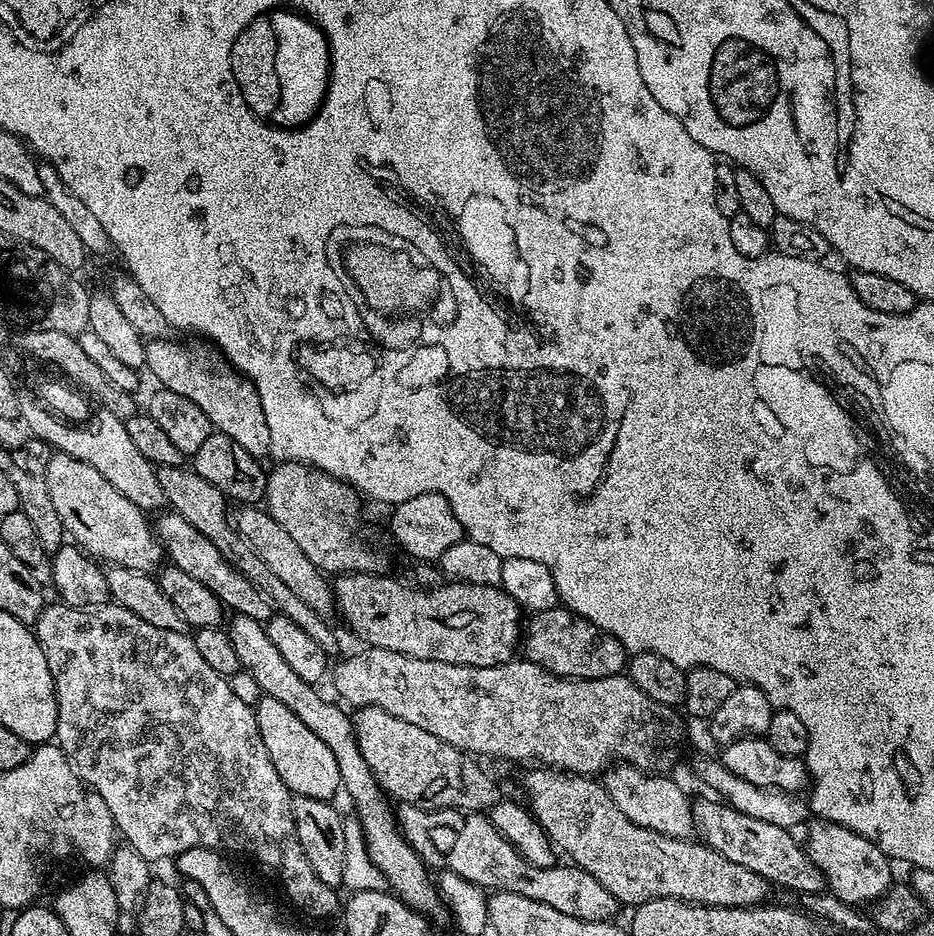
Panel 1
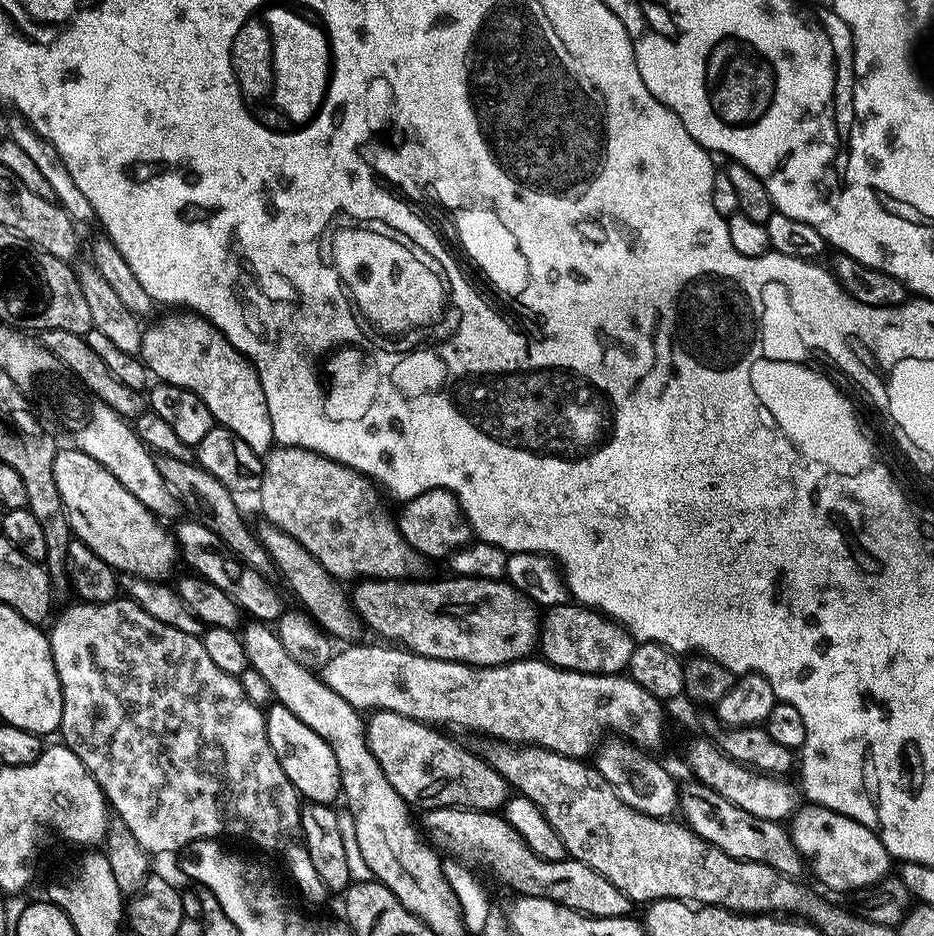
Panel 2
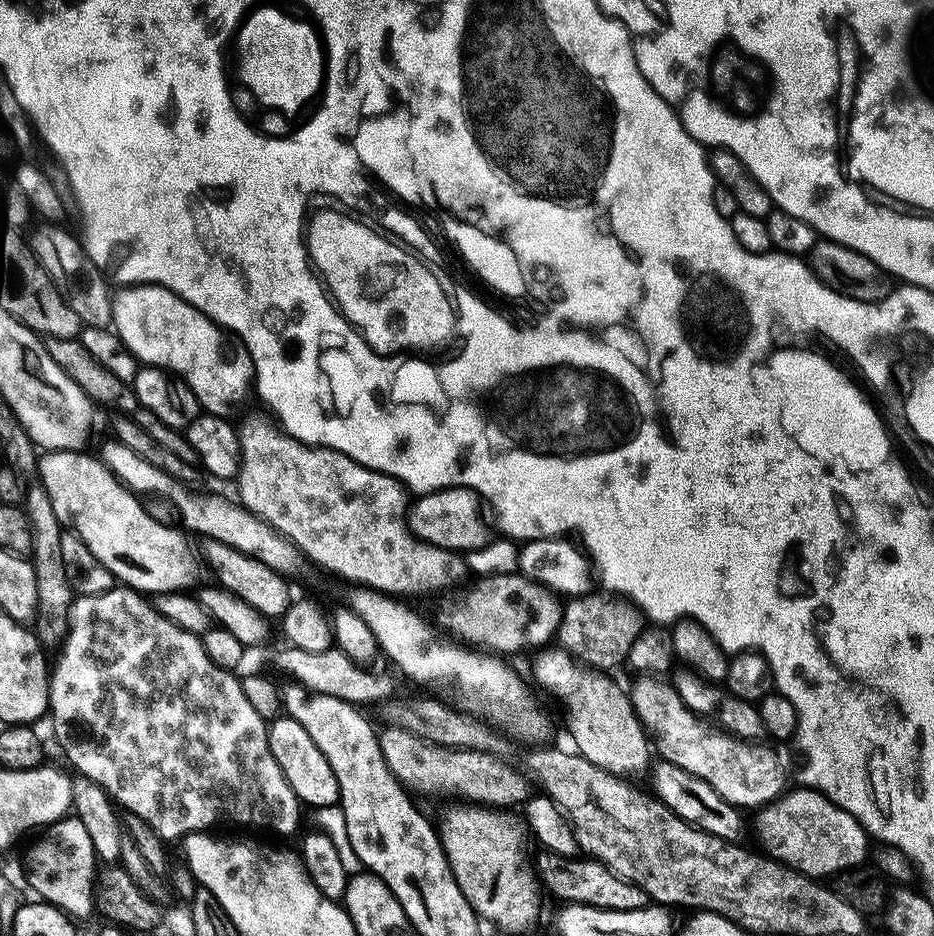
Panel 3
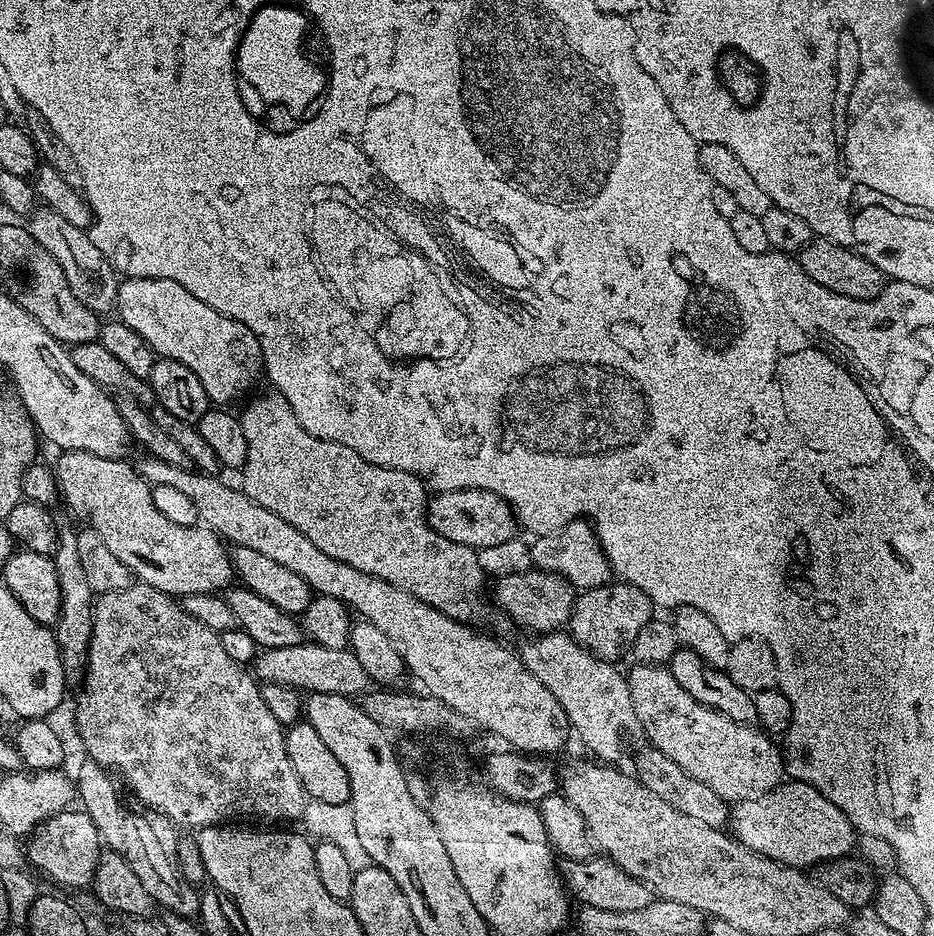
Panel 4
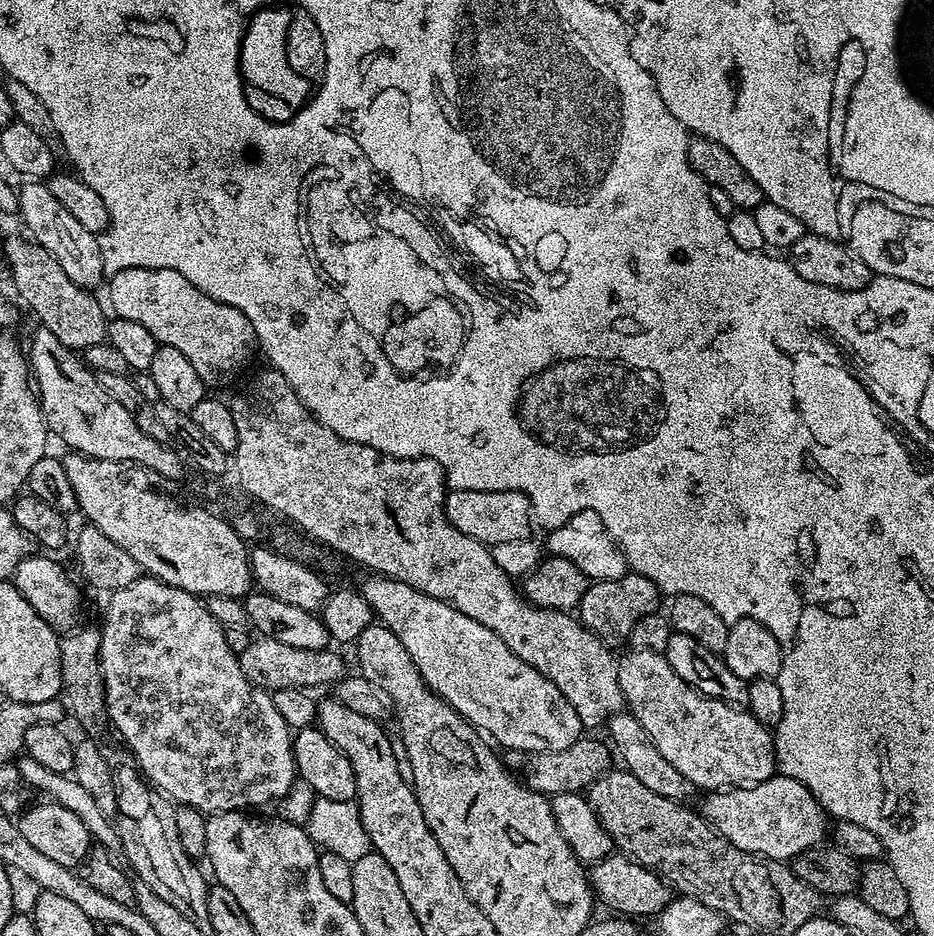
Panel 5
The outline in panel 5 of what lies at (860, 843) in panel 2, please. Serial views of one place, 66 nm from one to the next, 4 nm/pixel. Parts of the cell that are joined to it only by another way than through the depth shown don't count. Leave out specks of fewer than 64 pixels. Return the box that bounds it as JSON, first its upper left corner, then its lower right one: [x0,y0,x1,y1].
[702,774,826,862]

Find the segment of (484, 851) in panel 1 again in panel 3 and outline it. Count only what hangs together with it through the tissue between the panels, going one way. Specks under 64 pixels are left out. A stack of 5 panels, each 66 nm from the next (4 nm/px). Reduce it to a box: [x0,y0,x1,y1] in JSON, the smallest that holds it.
[534,850,649,910]

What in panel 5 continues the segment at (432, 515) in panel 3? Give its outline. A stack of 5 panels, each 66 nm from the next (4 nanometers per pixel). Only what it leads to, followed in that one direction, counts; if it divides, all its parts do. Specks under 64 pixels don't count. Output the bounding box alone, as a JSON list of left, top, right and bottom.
[444,488,534,546]

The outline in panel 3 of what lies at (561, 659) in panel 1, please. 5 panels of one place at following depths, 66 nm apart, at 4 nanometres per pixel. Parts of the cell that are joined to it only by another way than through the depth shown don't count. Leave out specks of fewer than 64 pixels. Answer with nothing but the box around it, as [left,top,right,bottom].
[554,595,642,670]

